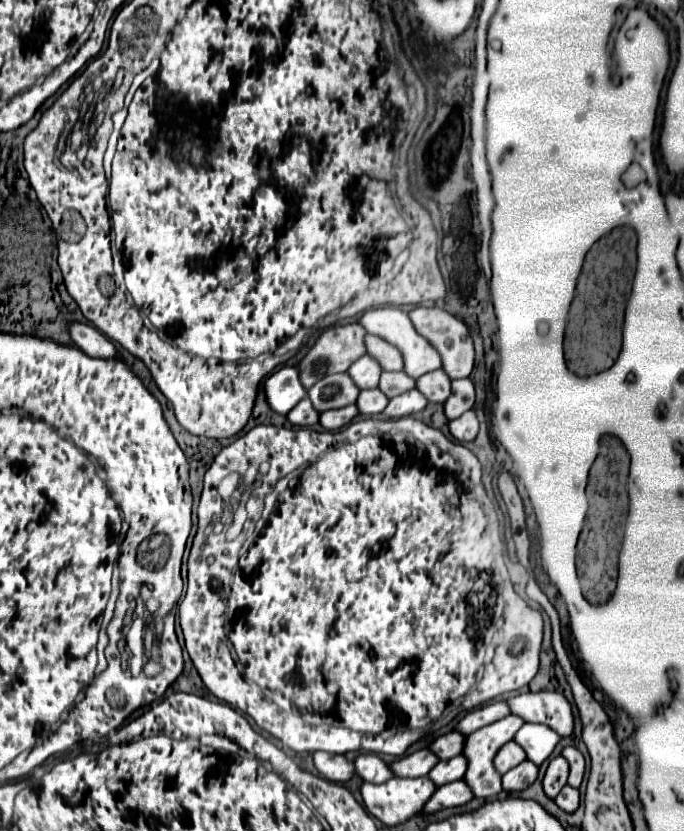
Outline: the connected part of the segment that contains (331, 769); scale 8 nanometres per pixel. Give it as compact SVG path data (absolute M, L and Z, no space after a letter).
M315 752L313 754L315 768L321 776L333 782L345 782L353 776L353 764L341 756L341 754L329 754L329 752Z

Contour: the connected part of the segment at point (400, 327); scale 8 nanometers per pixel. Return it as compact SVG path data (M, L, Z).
M383 306L383 308L373 308L373 310L367 310L363 312L363 316L357 320L359 326L363 326L367 330L367 334L375 334L379 336L381 340L387 340L391 346L399 348L401 356L403 356L403 372L411 378L419 378L423 376L425 372L431 372L431 370L437 370L441 368L441 358L439 354L435 352L435 348L415 332L409 316L405 310L401 308L393 308L393 306Z

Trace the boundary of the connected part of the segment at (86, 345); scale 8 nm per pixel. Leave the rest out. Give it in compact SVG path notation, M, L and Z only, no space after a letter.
M71 322L69 326L69 336L71 340L85 352L91 356L119 356L115 346L111 344L109 338L105 338L97 328L81 324L81 322Z

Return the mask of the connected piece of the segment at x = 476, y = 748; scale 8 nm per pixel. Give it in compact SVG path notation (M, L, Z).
M505 716L503 720L487 724L485 728L479 728L465 738L461 754L467 756L467 772L465 772L463 780L471 788L475 798L491 798L501 792L501 774L497 774L497 770L493 768L493 756L505 742L509 742L515 736L515 732L521 728L521 724L523 724L523 720L519 716Z

